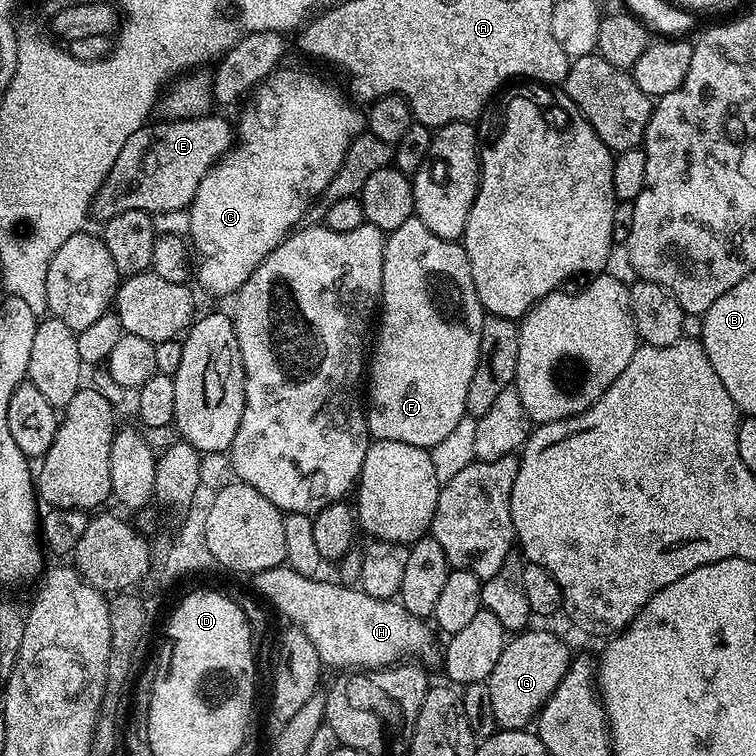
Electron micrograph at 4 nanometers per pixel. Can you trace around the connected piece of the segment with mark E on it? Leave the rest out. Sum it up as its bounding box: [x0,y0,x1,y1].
[94,114,234,222]

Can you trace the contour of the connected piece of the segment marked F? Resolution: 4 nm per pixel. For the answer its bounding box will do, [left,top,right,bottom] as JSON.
[366,215,486,449]

